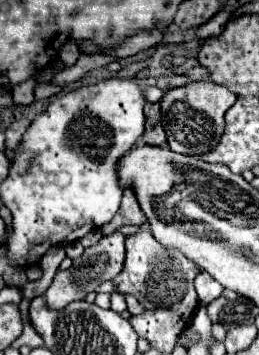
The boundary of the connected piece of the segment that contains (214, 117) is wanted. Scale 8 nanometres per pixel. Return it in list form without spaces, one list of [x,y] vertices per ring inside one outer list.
[[[210,81],[186,83],[182,87],[170,89],[160,101],[162,125],[168,137],[168,147],[176,153],[194,155],[194,157],[212,151],[224,133],[224,115],[234,103],[236,103],[236,95],[232,91]]]

